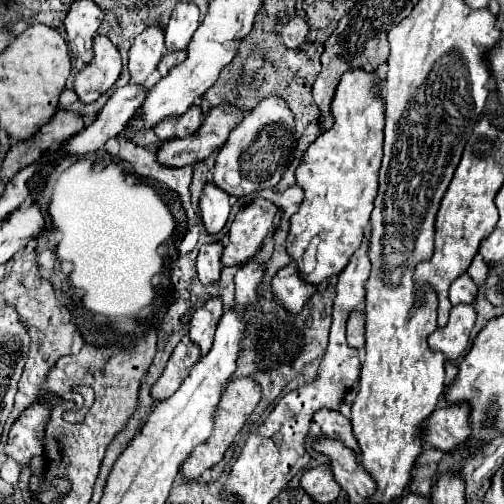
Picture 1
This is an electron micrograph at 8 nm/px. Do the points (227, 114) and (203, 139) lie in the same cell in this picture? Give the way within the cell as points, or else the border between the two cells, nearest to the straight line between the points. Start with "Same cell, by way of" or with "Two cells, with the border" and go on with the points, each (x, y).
Same cell, by way of (219, 141)

